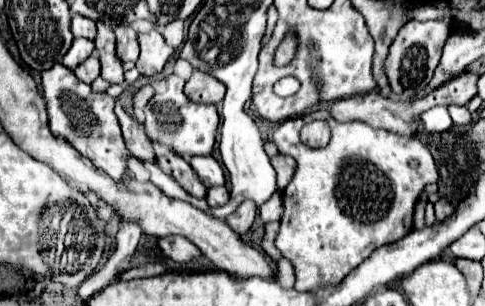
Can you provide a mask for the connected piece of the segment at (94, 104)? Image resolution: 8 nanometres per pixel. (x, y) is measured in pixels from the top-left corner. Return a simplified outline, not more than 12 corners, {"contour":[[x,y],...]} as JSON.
{"contour":[[61,62],[41,72],[51,130],[127,174],[115,100]]}

